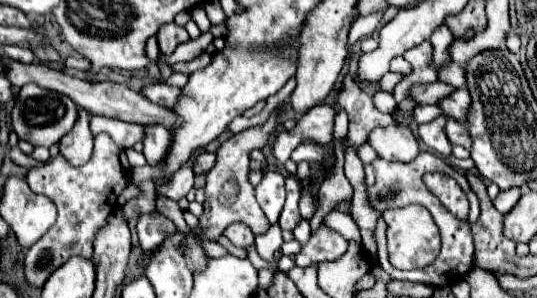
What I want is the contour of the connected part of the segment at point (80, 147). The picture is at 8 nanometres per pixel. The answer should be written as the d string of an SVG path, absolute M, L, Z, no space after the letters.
M80 109L80 117L76 119L72 133L60 139L60 153L72 165L84 165L92 155L92 139L94 135L90 131L90 113L86 109Z

